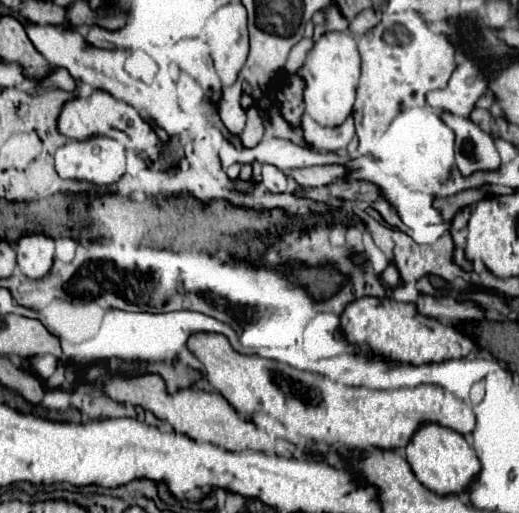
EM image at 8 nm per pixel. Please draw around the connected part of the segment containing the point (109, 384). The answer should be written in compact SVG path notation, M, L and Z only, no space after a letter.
M94 366L86 374L86 382L94 382L104 386L106 396L110 396L114 402L142 406L150 410L158 420L166 420L176 432L196 440L196 442L210 442L216 446L222 446L230 452L242 452L242 450L260 450L260 452L284 452L286 448L292 448L288 442L278 442L276 438L270 438L264 430L258 430L252 422L240 418L236 410L224 400L220 394L208 394L208 392L196 392L188 388L188 394L176 394L170 396L166 392L166 386L160 376L156 374L144 374L136 378L122 378L122 376L110 376L104 368Z

